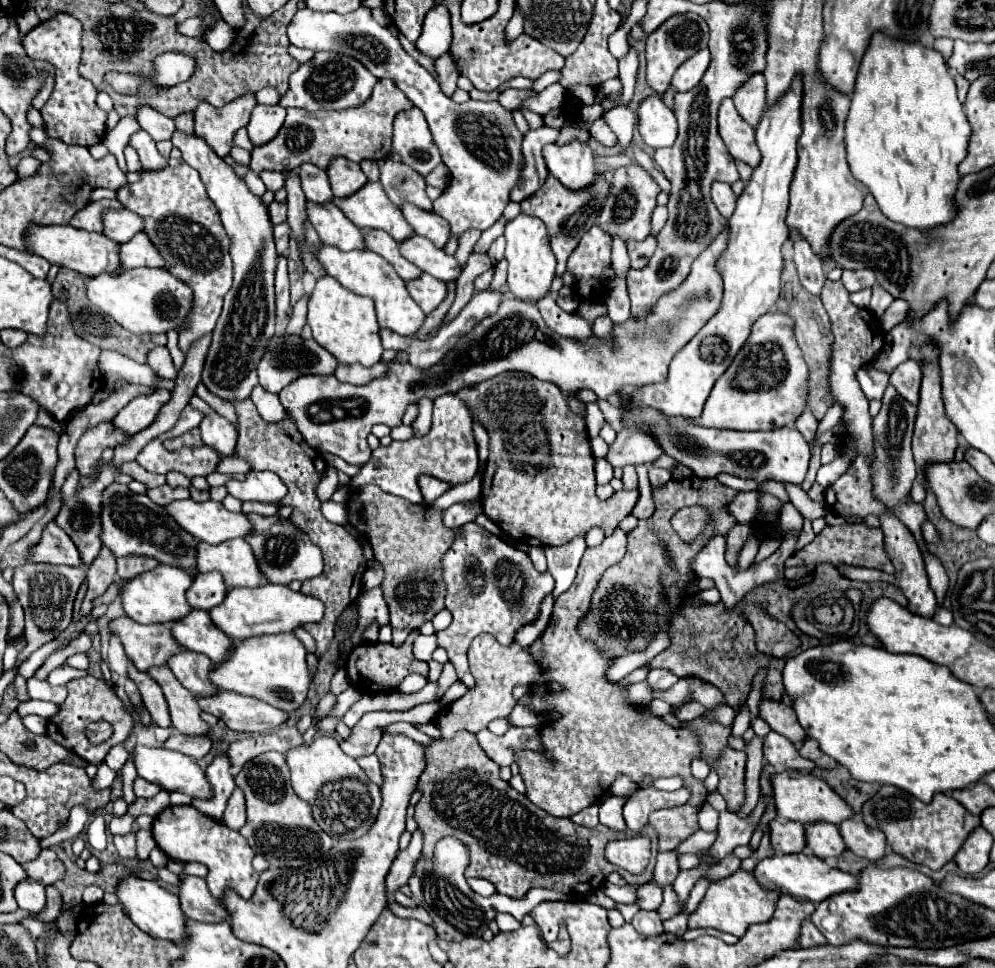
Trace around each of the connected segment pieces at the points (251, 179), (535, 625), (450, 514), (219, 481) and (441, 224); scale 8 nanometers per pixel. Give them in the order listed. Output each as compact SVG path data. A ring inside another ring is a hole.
M247 172L245 182L247 182L247 186L249 186L253 192L257 192L257 196L263 196L265 190L267 190L265 184L263 184L263 180L261 180L259 176L255 176L255 172Z
M547 596L547 600L543 600L543 608L540 608L540 614L537 620L529 624L527 628L521 628L517 632L517 638L515 640L517 640L519 646L531 646L541 636L543 630L549 624L551 610L553 610L553 600L551 600L551 596Z
M453 504L451 508L445 510L443 524L447 528L451 528L451 526L463 526L467 522L475 522L477 514L479 514L479 510L475 510L475 506L469 510L465 504Z
M213 472L211 476L207 476L209 486L223 486L229 480L245 480L245 474L219 474L219 472Z
M403 204L401 210L405 214L405 220L411 224L411 228L419 236L425 236L425 238L433 240L433 244L437 244L439 248L445 248L445 244L451 236L447 220L443 220L435 212L419 212L419 208L411 208L411 204Z

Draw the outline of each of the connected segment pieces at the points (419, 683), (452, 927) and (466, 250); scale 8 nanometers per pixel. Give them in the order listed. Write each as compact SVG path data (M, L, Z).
M413 673L408 675L403 682L399 684L399 690L405 692L405 694L413 694L413 692L419 692L425 684L427 684L425 676Z
M445 836L437 842L435 852L431 858L421 856L415 864L415 872L409 878L409 888L413 892L413 898L417 904L421 904L431 918L435 920L435 932L437 938L441 940L451 940L451 942L459 942L467 936L481 936L489 922L499 914L499 912L507 912L511 914L515 920L523 920L523 916L527 912L531 912L537 904L547 901L566 901L571 898L571 895L557 892L557 890L547 890L547 888L533 888L531 892L527 892L527 896L523 900L515 900L509 896L499 896L493 894L489 898L483 898L479 894L475 894L463 872L469 866L469 850L467 846L453 838L453 836Z
M471 228L469 232L465 232L465 234L459 238L459 250L455 252L455 258L457 258L461 264L465 264L467 256L473 252L473 246L475 246L475 242L479 240L479 236L481 236L481 232Z

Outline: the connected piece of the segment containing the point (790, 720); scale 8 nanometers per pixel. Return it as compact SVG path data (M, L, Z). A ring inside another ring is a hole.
M761 700L759 710L761 710L761 718L771 726L771 730L775 730L777 734L789 738L795 746L803 744L807 734L801 728L801 724L797 722L797 716L795 716L791 706L783 704L783 702Z

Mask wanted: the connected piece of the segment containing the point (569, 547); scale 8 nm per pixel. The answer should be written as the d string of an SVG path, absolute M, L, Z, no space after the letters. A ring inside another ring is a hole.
M575 536L571 542L567 542L563 546L545 548L549 574L555 578L553 600L557 600L557 596L563 594L563 590L567 590L569 584L575 580L575 572L579 568L585 548L587 548L585 536Z

